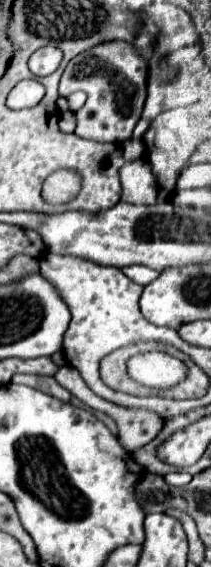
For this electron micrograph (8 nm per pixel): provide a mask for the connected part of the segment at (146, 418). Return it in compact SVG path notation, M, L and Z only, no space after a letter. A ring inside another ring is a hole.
M104 403L104 413L112 415L118 423L118 439L128 451L136 451L150 443L164 427L164 421L158 415L138 409L124 409L114 403Z

